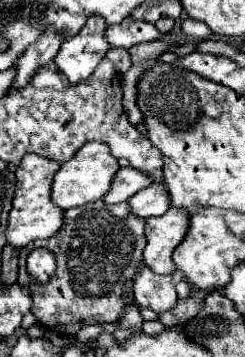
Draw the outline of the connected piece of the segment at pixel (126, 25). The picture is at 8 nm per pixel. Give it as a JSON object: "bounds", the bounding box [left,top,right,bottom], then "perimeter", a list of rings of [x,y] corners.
{"bounds":[105,18,161,48],"perimeter":[[[125,18],[125,22],[105,30],[105,40],[111,48],[131,48],[139,42],[151,42],[157,38],[161,38],[161,32],[153,24],[133,18]]]}

